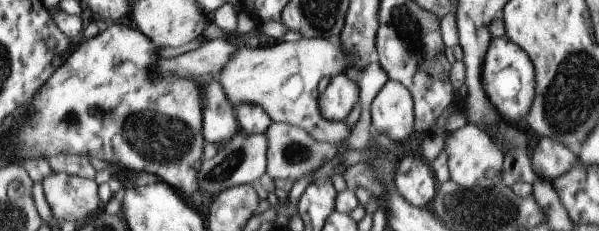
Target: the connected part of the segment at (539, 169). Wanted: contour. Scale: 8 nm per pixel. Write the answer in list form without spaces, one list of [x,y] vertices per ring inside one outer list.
[[[542,137],[529,151],[533,173],[548,181],[568,173],[579,163],[572,150],[548,137]]]

